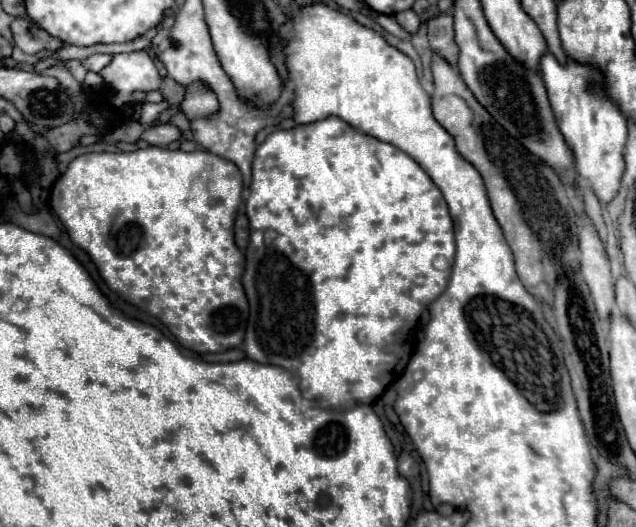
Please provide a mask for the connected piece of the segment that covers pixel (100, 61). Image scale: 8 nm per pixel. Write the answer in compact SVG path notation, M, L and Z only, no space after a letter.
M94 54L88 60L84 60L84 66L90 72L100 72L102 68L106 68L110 64L110 60L112 60L112 56L108 56L108 54Z

